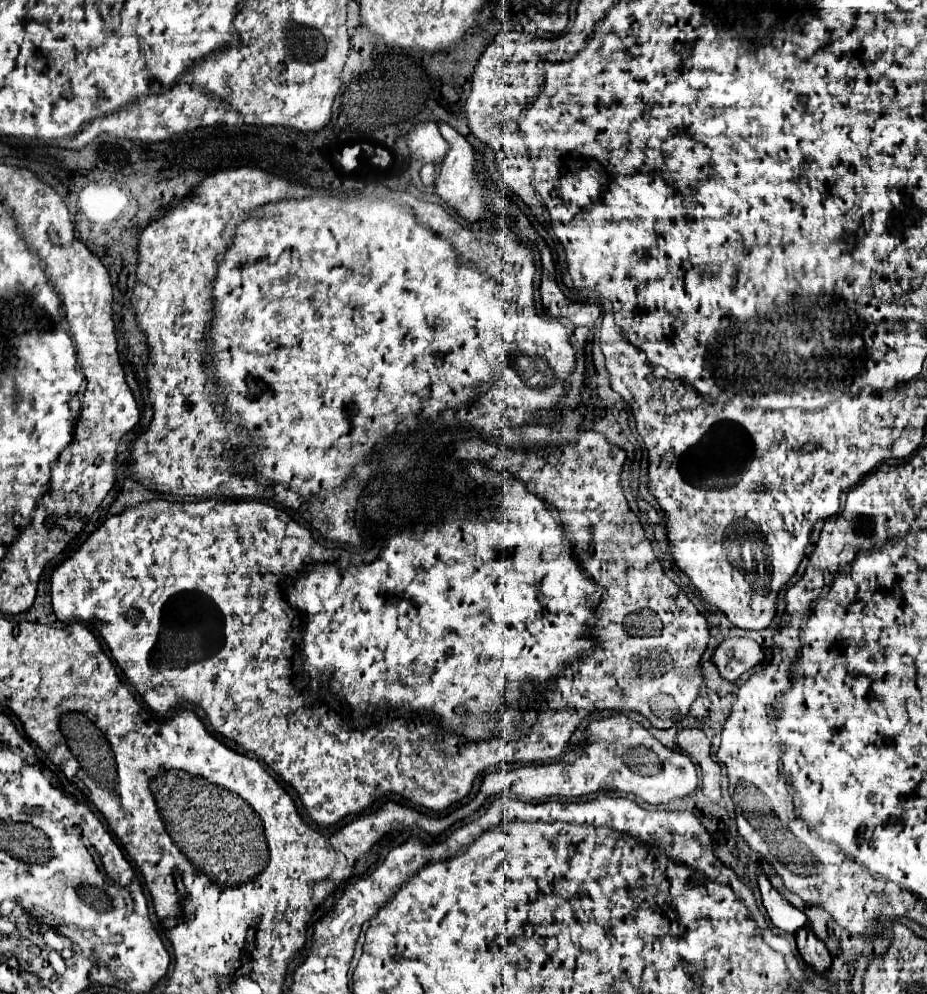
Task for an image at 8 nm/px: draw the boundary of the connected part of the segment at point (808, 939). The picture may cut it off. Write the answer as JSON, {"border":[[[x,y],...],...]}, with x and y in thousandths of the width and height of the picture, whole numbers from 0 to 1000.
{"border":[[[873,932],[864,934],[860,940],[860,952],[862,952],[862,960],[866,962],[866,966],[879,974],[879,978],[890,980],[896,974],[896,960],[892,956],[892,952],[877,940],[877,936]]]}

